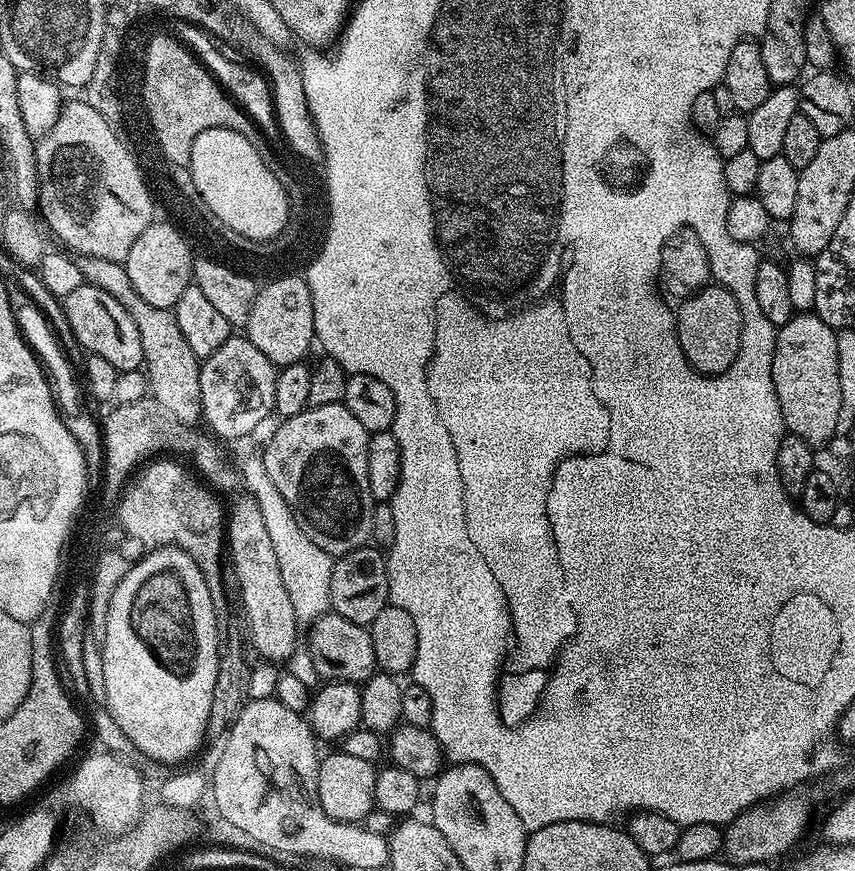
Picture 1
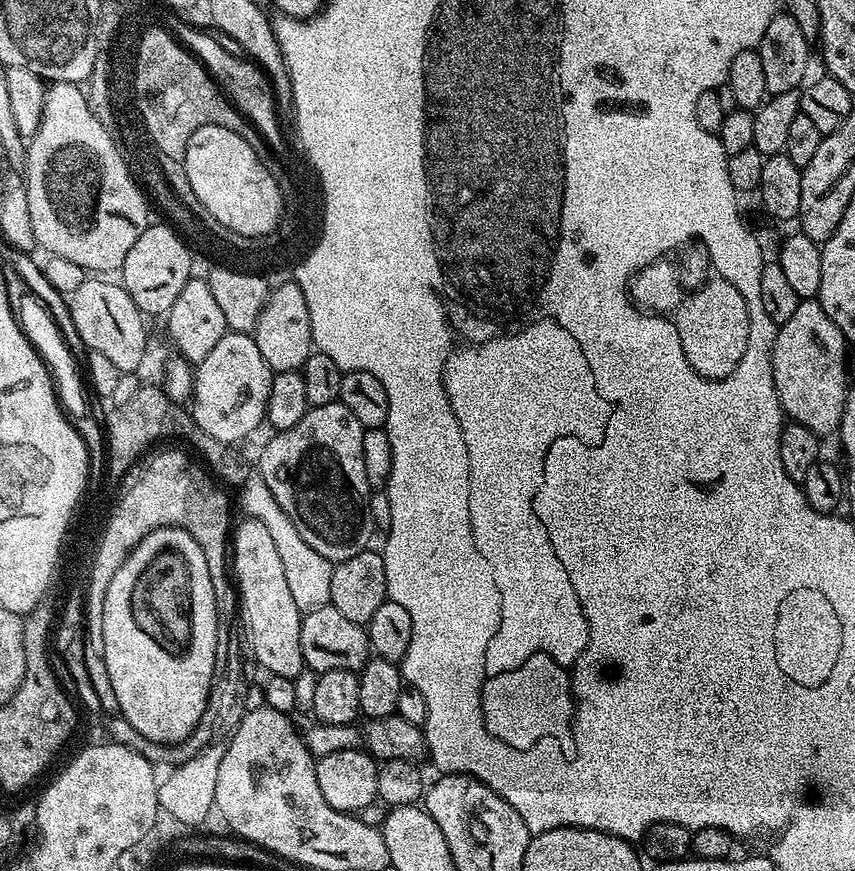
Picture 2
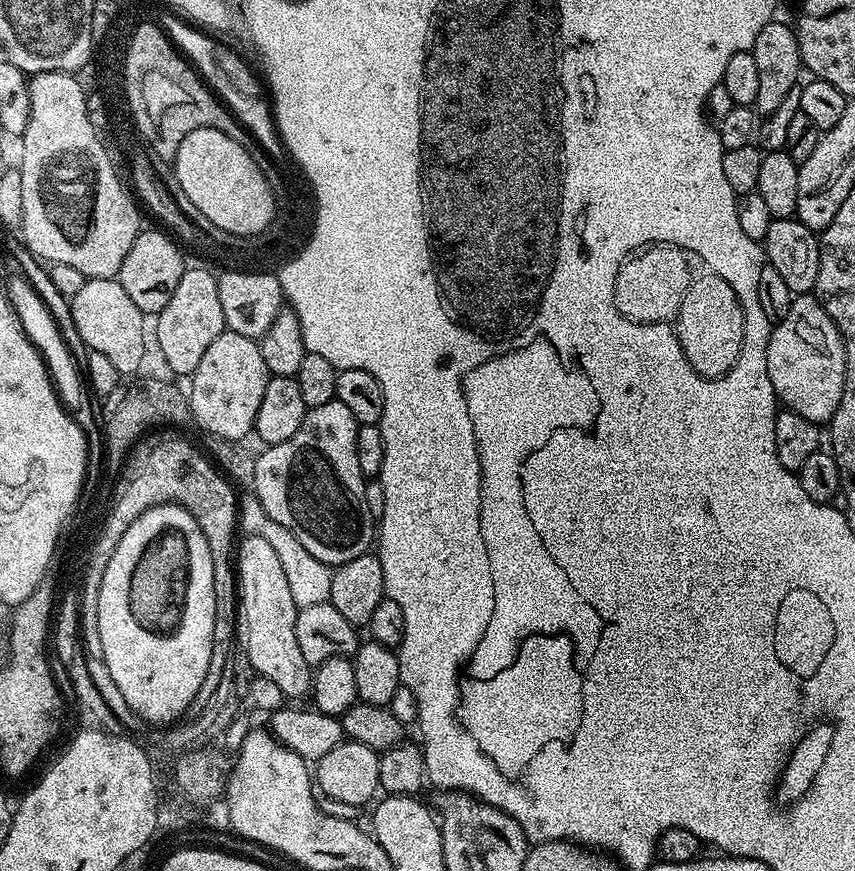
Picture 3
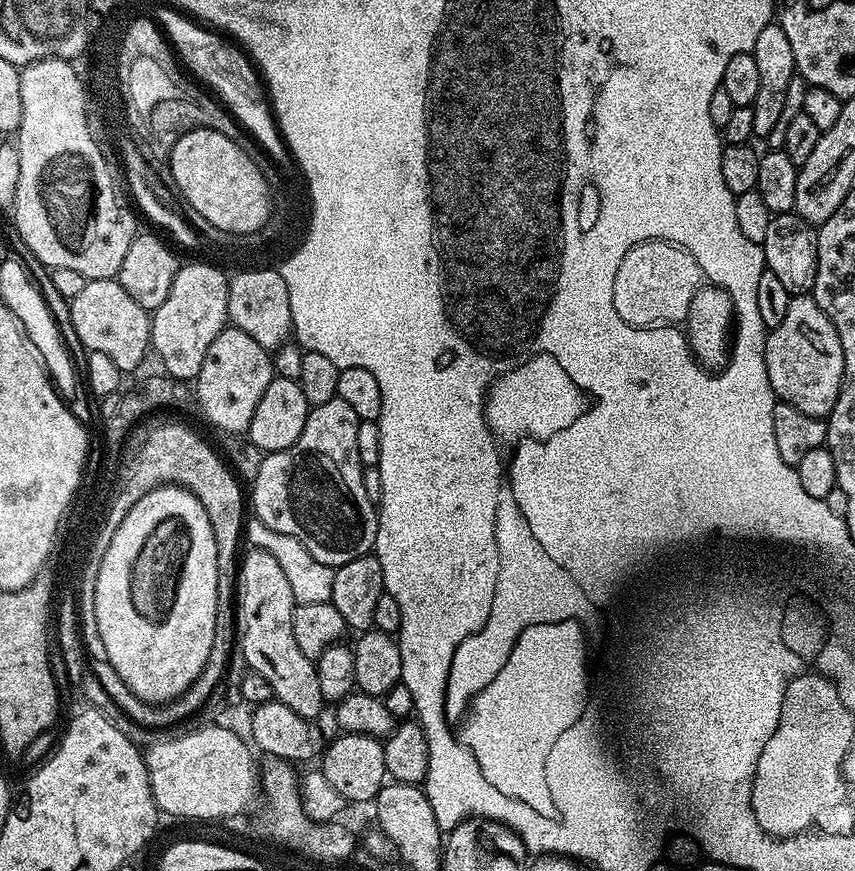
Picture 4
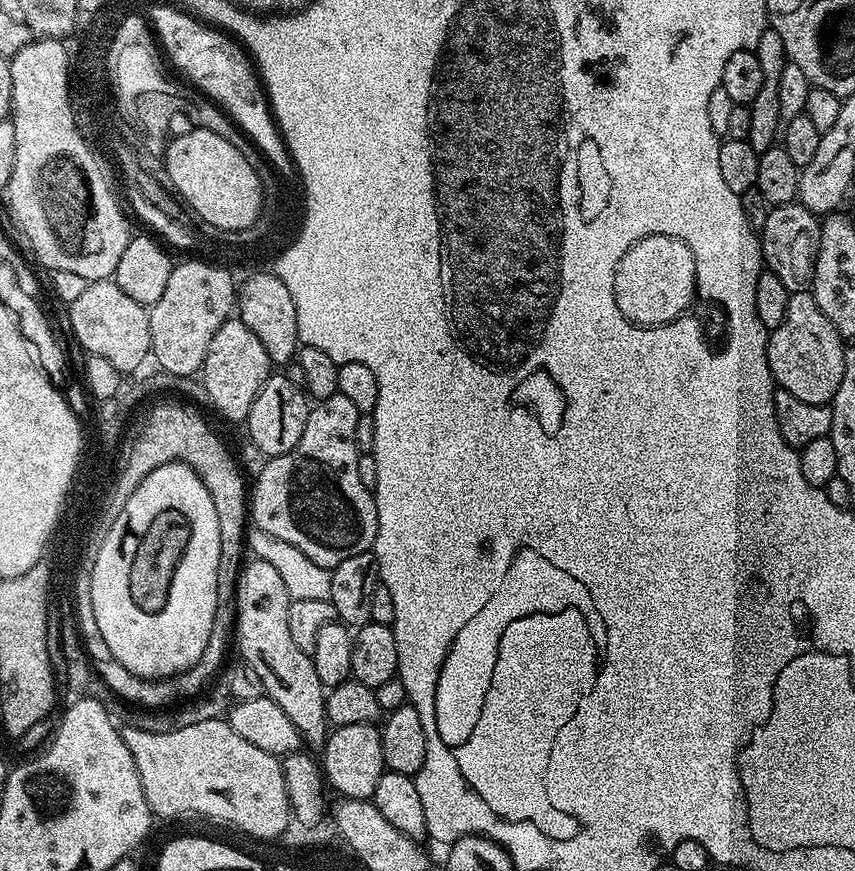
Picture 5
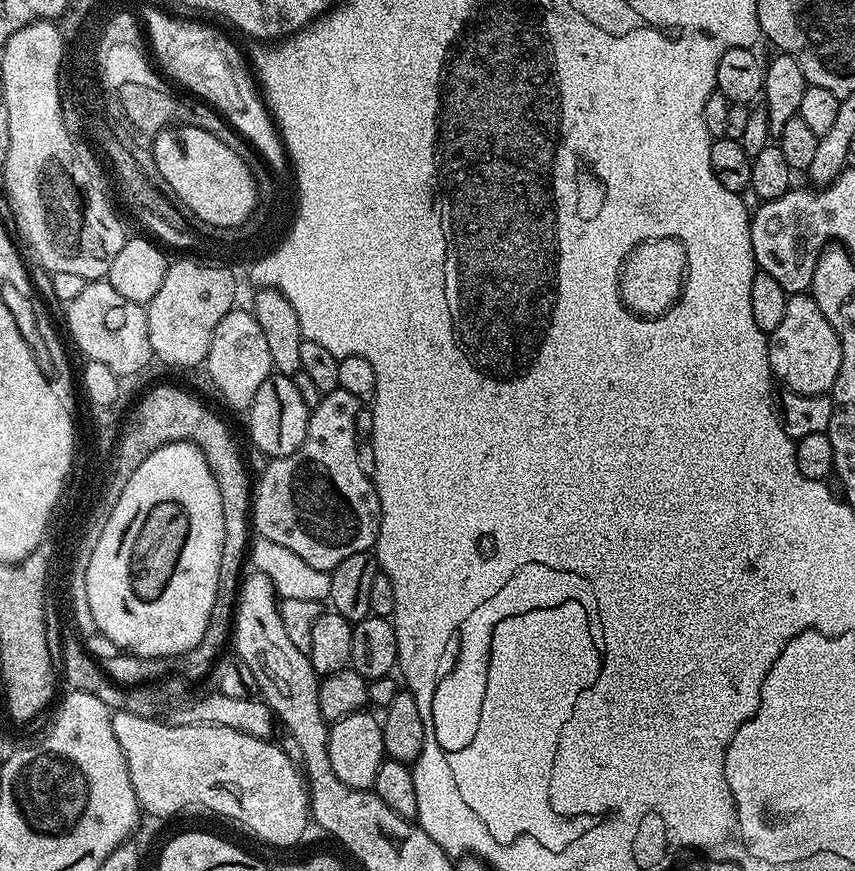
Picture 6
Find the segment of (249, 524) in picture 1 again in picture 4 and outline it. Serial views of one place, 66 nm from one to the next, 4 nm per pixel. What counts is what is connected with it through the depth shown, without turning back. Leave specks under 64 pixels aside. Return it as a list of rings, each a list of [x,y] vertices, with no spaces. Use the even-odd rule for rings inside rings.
[[[252,548],[245,556],[243,553],[238,564],[235,590],[238,647],[245,654],[249,669],[262,674],[262,678],[266,678],[266,682],[270,682],[270,690],[275,699],[285,703],[302,718],[315,721],[318,717],[316,715],[326,708],[326,702],[322,698],[322,689],[318,687],[318,674],[314,661],[306,658],[306,654],[302,654],[302,650],[298,650],[298,641],[294,639],[292,615],[296,605],[296,599],[290,590],[290,581],[286,578],[282,566],[278,566],[278,561],[272,555],[266,554],[266,550],[261,548]]]

